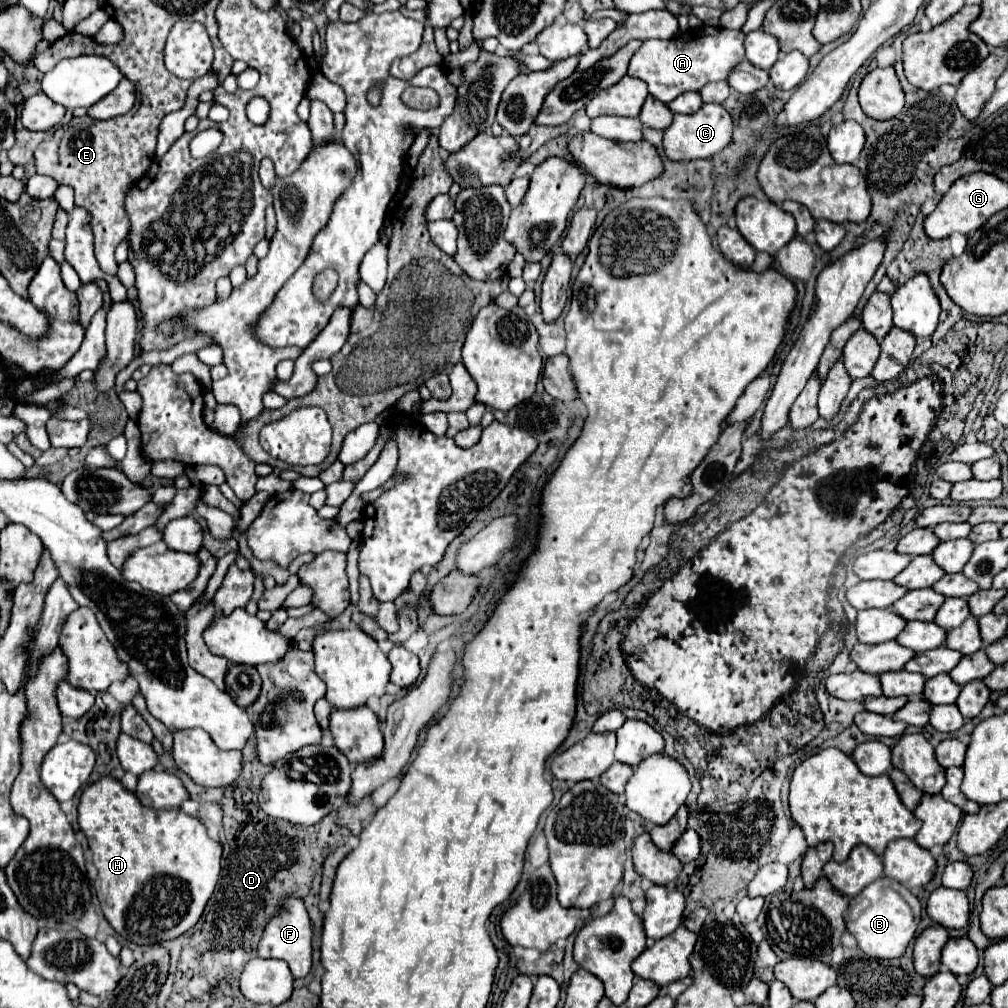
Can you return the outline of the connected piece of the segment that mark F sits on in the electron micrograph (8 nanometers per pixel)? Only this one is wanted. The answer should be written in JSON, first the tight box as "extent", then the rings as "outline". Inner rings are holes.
{"extent":[257,896,313,978],"outline":[[[297,896],[287,898],[287,902],[279,910],[279,914],[265,926],[259,946],[257,946],[257,956],[285,960],[285,962],[289,962],[295,978],[305,978],[311,970],[311,954],[313,954],[313,930],[311,930],[311,922],[307,916],[307,908],[301,898],[297,898]]]}

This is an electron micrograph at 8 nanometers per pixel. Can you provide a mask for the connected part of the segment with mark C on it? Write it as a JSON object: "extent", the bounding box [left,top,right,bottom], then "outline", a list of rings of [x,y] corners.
{"extent":[663,104,731,160],"outline":[[[703,104],[701,110],[695,114],[675,114],[673,124],[665,130],[663,148],[671,160],[697,160],[697,158],[711,158],[713,154],[721,152],[731,140],[731,116],[725,112],[721,104]]]}

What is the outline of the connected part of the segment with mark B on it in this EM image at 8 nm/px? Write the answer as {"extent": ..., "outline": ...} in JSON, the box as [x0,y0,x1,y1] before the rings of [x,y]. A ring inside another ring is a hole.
{"extent":[845,878,919,958],"outline":[[[883,878],[869,884],[857,898],[849,902],[849,910],[845,916],[847,930],[857,938],[859,948],[871,958],[899,958],[903,956],[907,944],[913,940],[919,918],[915,918],[911,906],[905,898]]]}

